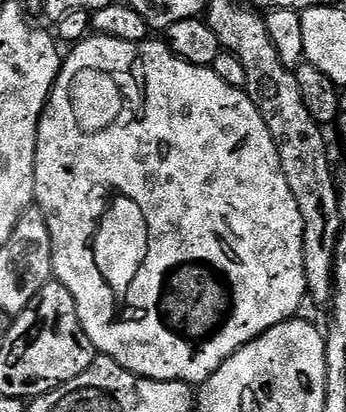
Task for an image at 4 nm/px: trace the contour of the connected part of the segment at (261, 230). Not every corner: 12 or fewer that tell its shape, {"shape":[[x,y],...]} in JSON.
{"shape":[[95,33],[36,138],[99,354],[206,382],[310,288],[262,113]]}

